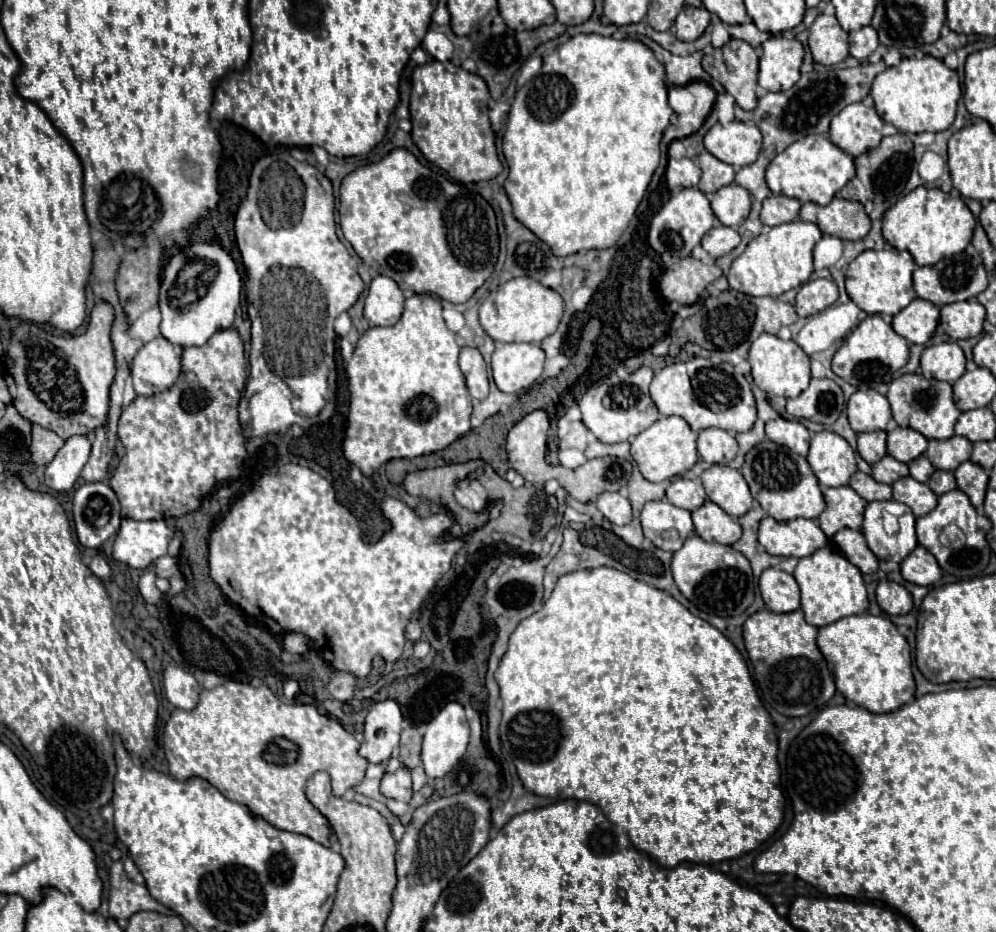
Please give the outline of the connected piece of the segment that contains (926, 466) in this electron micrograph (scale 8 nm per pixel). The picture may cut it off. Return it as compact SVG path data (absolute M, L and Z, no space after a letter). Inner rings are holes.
M921 454L919 458L909 462L909 472L917 482L927 482L931 478L931 474L935 472L935 468L931 466L931 462L927 460L925 454Z

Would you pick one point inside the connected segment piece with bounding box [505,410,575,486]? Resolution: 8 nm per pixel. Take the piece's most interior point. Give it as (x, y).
(525, 445)

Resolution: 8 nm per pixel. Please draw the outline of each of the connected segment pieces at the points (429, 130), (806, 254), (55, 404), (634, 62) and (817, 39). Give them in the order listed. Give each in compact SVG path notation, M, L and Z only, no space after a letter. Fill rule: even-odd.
M431 60L413 70L411 102L409 102L411 124L413 124L411 138L431 164L445 170L453 180L457 180L461 184L491 180L503 170L503 166L497 158L497 150L495 150L495 132L493 132L489 116L487 116L487 104L489 104L489 90L487 90L487 84L483 82L483 78L463 70L461 66L455 66L453 62Z
M793 220L767 228L757 238L753 238L745 252L733 260L729 270L729 286L737 292L749 296L781 296L791 288L805 284L813 272L813 246L821 240L821 230L817 224Z
M97 302L83 334L55 336L33 322L21 322L13 330L3 362L3 378L9 386L13 406L23 418L57 432L63 440L73 434L91 434L105 422L109 386L115 378L115 356L109 338L111 324L113 306Z
M577 34L569 38L565 44L561 44L553 54L549 54L543 60L543 68L537 76L533 76L523 88L517 90L515 100L509 110L509 120L507 128L503 134L503 156L509 166L509 176L503 184L507 198L511 200L513 206L513 216L529 228L539 240L543 240L553 254L557 256L569 256L579 250L603 250L611 248L617 238L625 232L629 220L633 218L649 182L651 176L659 164L659 142L663 136L663 130L669 126L669 118L673 116L673 110L667 104L667 86L663 82L665 78L665 68L661 62L655 60L653 52L643 46L637 40L615 40L615 38L605 38L601 34Z
M819 14L815 18L815 22L809 28L809 50L813 54L813 60L823 64L823 66L833 66L843 62L849 56L849 34L839 26L835 16L827 16L827 14Z

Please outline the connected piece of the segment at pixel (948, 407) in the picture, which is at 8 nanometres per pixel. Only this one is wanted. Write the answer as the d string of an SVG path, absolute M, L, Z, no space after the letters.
M903 374L889 384L887 400L893 410L893 418L903 428L913 428L921 432L927 440L947 440L953 436L953 426L961 410L953 402L951 384L939 382L935 378L927 380L921 374Z

